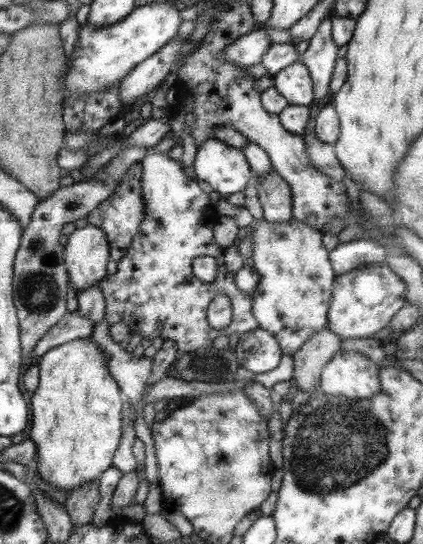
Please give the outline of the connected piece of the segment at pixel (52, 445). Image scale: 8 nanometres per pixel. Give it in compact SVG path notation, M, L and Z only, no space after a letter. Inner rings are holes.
M81 338L80 340L73 340L66 344L61 344L54 349L50 349L44 356L38 358L35 362L39 368L39 385L34 391L34 395L31 397L33 404L33 419L31 420L30 428L30 441L34 442L37 450L37 474L48 484L52 486L58 486L62 490L73 490L81 484L87 482L93 482L96 478L100 478L101 474L113 466L113 458L118 450L118 444L120 444L120 438L122 438L122 432L120 432L120 426L122 426L122 400L120 400L120 390L118 385L114 382L114 377L110 376L109 368L105 359L105 354L101 351L101 348L90 340L89 338Z

